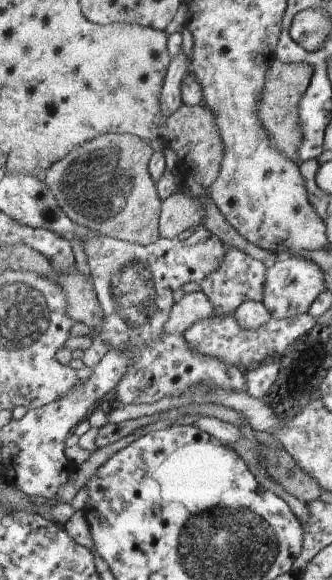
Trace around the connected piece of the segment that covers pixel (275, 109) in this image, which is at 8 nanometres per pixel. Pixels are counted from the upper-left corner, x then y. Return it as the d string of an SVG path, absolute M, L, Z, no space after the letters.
M277 59L270 64L266 72L265 93L262 96L261 104L258 106L258 116L262 121L264 130L269 131L270 140L288 156L299 162L298 150L304 146L306 136L302 132L301 122L301 102L306 96L306 91L310 88L313 80L313 66L308 63L288 63Z

